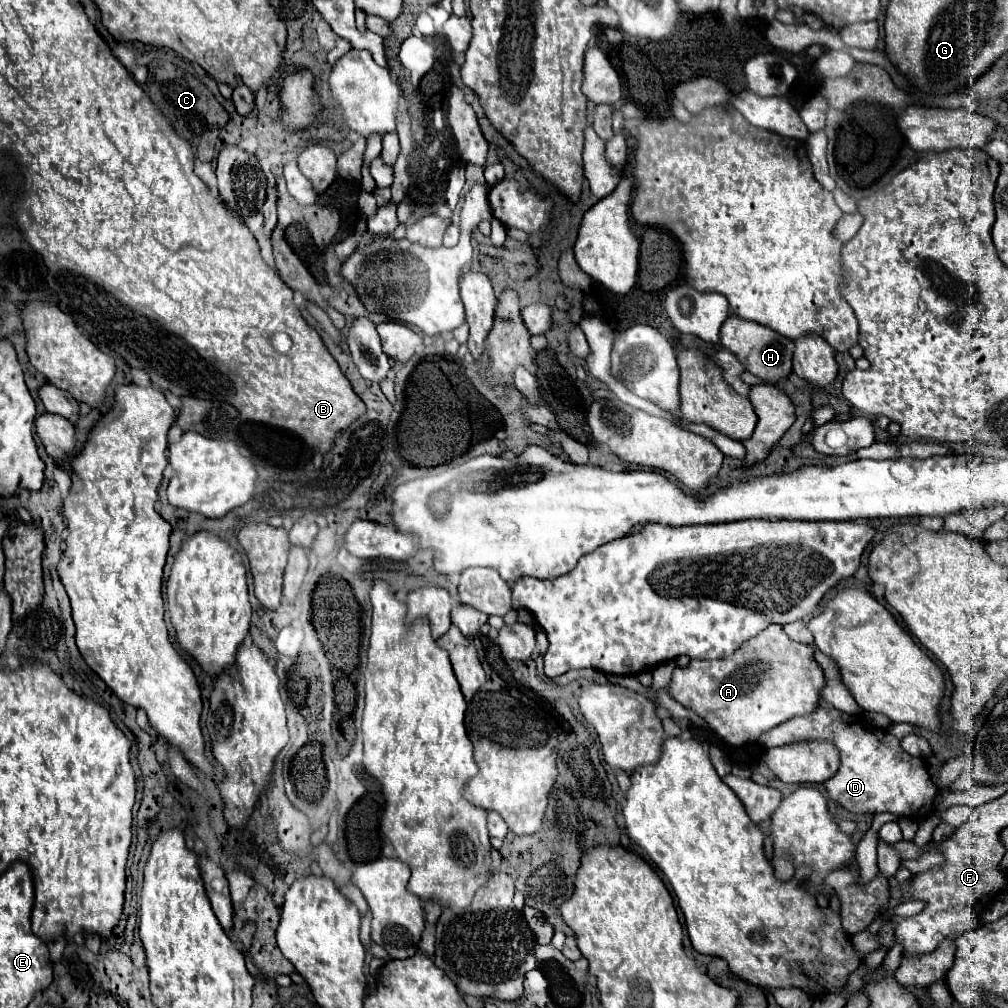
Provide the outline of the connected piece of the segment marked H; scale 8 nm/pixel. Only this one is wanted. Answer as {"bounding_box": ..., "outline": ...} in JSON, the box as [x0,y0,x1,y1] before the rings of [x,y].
{"bounding_box":[721,317,795,383],"outline":[[[727,317],[727,321],[721,325],[721,345],[725,349],[729,349],[739,361],[743,361],[745,369],[753,375],[757,375],[759,379],[767,381],[767,383],[779,383],[783,379],[787,379],[791,375],[791,357],[795,351],[795,345],[791,339],[781,337],[777,331],[763,327],[759,323],[753,321],[745,321],[741,317]]]}

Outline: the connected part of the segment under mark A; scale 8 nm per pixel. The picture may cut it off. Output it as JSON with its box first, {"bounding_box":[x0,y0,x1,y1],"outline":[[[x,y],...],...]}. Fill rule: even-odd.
{"bounding_box":[669,625,825,741],"outline":[[[769,625],[759,635],[745,641],[731,657],[719,661],[701,661],[693,659],[689,667],[675,669],[673,679],[669,683],[669,693],[683,707],[695,711],[699,717],[707,721],[707,725],[721,735],[725,741],[757,741],[761,733],[771,731],[775,725],[789,721],[793,717],[811,715],[821,701],[821,689],[825,687],[823,669],[813,659],[813,649],[809,645],[797,643],[789,639],[781,625]]]}

